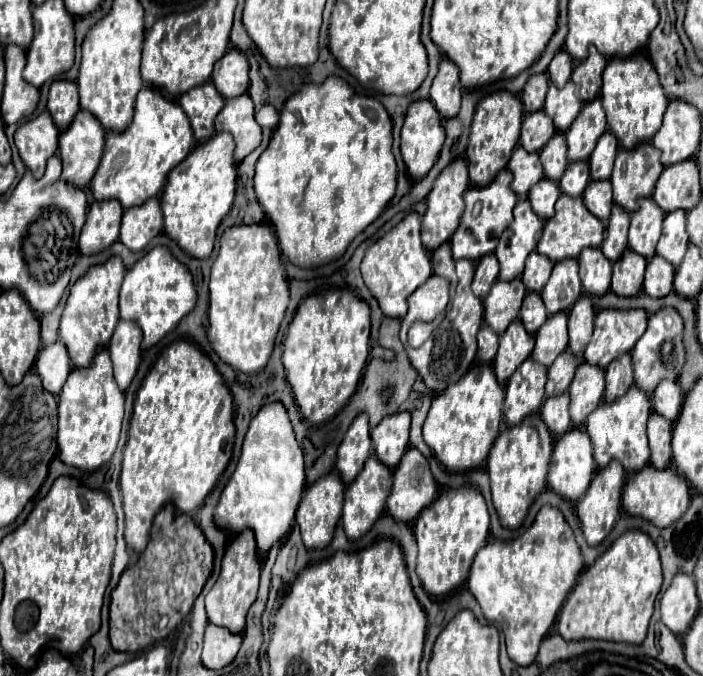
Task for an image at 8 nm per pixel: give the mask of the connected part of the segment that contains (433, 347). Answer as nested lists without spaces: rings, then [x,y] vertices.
[[[457,260],[455,268],[457,268],[457,278],[459,278],[457,294],[455,294],[455,298],[451,302],[449,312],[443,316],[439,326],[433,328],[431,336],[423,342],[423,346],[419,346],[419,348],[407,346],[407,330],[411,328],[411,324],[421,320],[421,318],[429,318],[429,312],[427,312],[427,316],[417,314],[419,288],[413,292],[413,296],[409,300],[407,316],[401,320],[401,342],[403,342],[403,346],[405,346],[407,354],[409,354],[409,360],[411,360],[413,368],[419,372],[419,376],[423,378],[423,382],[427,384],[427,388],[435,390],[435,392],[443,392],[449,384],[455,384],[469,370],[469,366],[475,360],[475,352],[477,352],[475,334],[477,334],[479,326],[483,324],[483,300],[471,292],[475,266],[473,266],[471,260]]]

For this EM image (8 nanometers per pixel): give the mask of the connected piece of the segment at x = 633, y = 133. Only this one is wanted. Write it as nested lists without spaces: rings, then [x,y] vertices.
[[[633,54],[631,58],[611,58],[607,62],[607,70],[603,70],[601,100],[607,112],[609,130],[623,148],[631,148],[637,142],[649,142],[659,130],[667,108],[667,96],[659,84],[659,74],[655,74],[651,60],[643,54]]]

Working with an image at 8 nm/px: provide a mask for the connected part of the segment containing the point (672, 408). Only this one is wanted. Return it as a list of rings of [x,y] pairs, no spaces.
[[[659,382],[659,386],[655,388],[655,394],[651,396],[653,408],[663,414],[669,420],[675,420],[679,416],[681,404],[683,404],[683,392],[679,388],[677,382]]]

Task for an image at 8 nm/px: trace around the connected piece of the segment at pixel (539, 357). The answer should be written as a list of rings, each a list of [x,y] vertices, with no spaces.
[[[553,314],[535,334],[535,348],[531,358],[543,366],[551,366],[553,360],[567,348],[567,342],[567,314]]]

